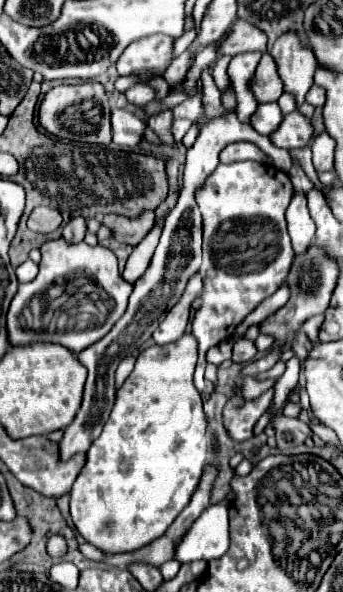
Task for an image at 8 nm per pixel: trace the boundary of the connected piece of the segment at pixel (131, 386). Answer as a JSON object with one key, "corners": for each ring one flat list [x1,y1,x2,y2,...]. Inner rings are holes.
{"corners":[[185,333,169,345,151,345,137,357,133,373,117,391,115,407,103,427,103,433,87,451,87,463,71,489,71,517,77,531,95,547,109,553,125,553,155,541,175,521,175,515,187,507,195,493,203,467,209,459,207,419,201,393,193,385,197,363,197,341]]}

